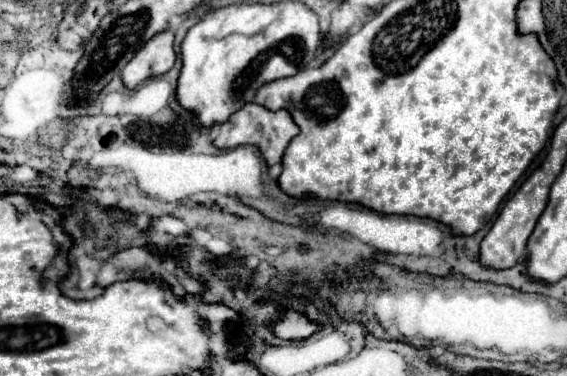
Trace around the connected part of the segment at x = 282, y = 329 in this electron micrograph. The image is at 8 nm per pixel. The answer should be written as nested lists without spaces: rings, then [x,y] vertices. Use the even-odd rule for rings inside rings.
[[[286,311],[282,315],[282,319],[272,325],[272,329],[274,329],[276,337],[280,337],[280,339],[302,339],[302,337],[310,337],[310,333],[314,333],[314,329],[318,329],[318,325],[314,325],[302,313]]]

